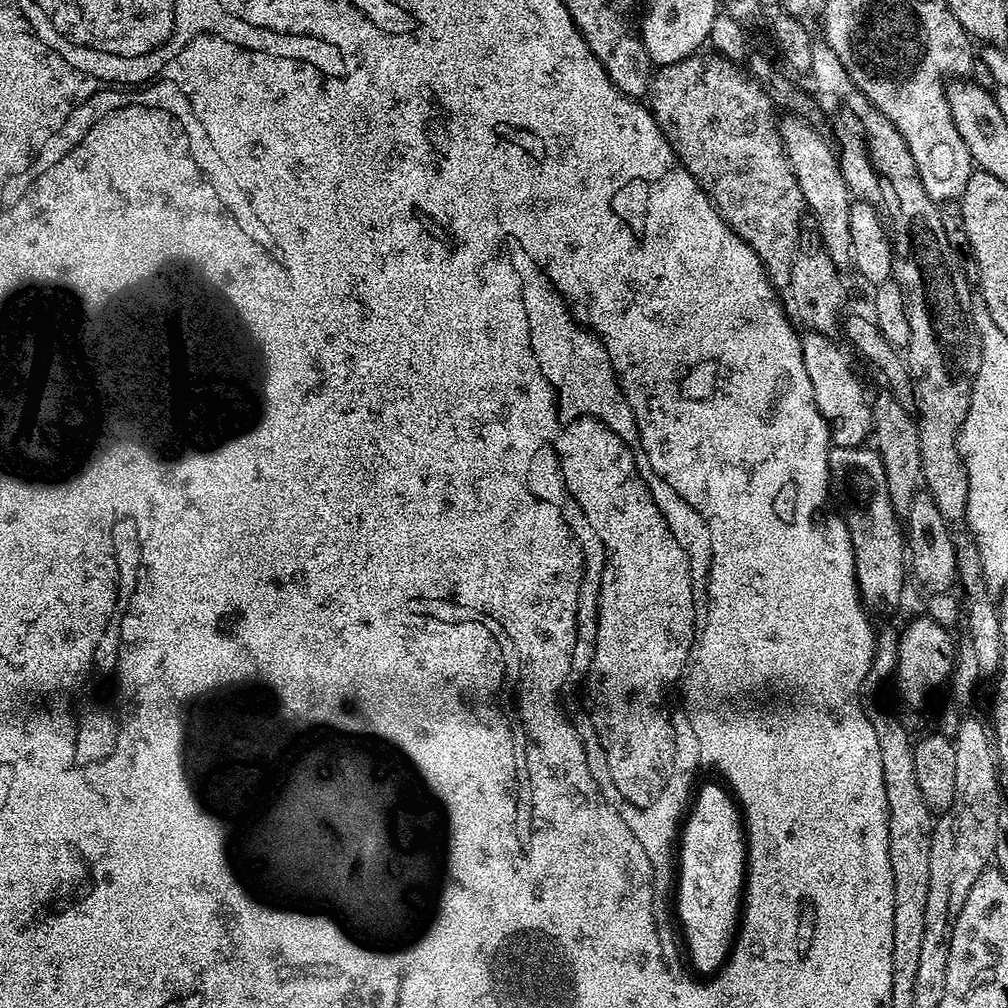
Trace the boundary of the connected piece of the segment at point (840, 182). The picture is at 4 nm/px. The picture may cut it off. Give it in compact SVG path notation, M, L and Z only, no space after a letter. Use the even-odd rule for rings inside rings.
M784 114L779 117L778 123L784 153L788 159L790 170L794 170L794 178L798 178L798 190L802 190L805 209L810 213L810 216L813 216L817 220L814 227L820 233L822 242L826 246L830 258L834 258L834 266L841 270L851 269L853 263L852 243L850 242L850 210L852 209L854 200L848 191L848 183L840 169L840 157L834 151L833 145L831 148L828 145L827 138L816 129L817 125L810 122L807 117Z

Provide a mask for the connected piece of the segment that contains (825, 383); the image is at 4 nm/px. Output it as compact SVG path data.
M805 331L800 338L802 362L806 366L807 376L810 377L810 386L814 386L814 402L830 429L831 443L838 448L859 448L869 439L872 409L866 400L864 404L864 388L858 377L832 376L828 380L828 372L844 372L848 368L848 360L836 342L833 337Z

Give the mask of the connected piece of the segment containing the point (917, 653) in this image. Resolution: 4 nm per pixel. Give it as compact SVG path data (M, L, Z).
M920 614L917 620L912 620L908 625L903 626L899 633L900 645L898 646L897 666L894 675L894 686L900 691L900 700L909 704L911 707L919 709L924 706L928 700L928 695L939 686L940 683L947 681L951 677L956 667L956 656L958 653L958 644L954 639L953 633L947 628L938 626L938 622L934 622L926 614Z

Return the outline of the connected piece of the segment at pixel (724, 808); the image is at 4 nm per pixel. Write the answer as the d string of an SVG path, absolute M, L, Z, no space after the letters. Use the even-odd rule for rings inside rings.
M708 784L697 796L695 793L678 840L678 891L674 908L680 911L683 943L696 956L700 968L716 968L728 959L746 891L746 828L737 801L724 788Z

